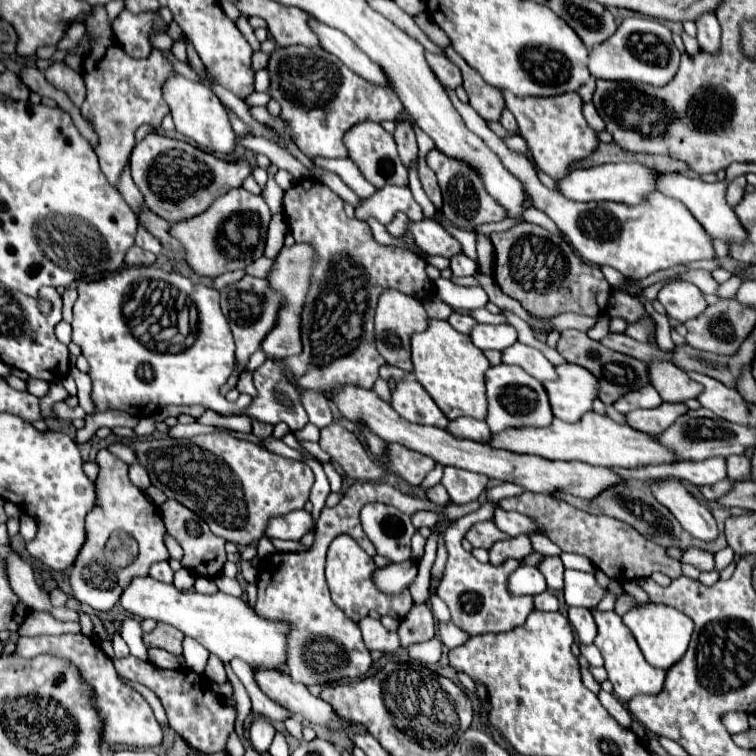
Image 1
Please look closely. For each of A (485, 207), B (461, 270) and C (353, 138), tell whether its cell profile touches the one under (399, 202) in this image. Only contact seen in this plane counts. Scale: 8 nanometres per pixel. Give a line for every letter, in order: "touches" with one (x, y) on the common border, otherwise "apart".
A: apart
B: apart
C: touches (392, 184)

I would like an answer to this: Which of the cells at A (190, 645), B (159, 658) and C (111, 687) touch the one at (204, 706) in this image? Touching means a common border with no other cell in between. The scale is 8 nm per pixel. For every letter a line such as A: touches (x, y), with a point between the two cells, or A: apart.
A: touches (194, 671)
B: touches (164, 668)
C: touches (118, 673)

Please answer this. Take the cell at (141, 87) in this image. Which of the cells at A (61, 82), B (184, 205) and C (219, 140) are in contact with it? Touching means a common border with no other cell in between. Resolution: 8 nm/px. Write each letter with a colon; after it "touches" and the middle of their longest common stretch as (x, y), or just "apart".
A: touches (86, 89)
B: touches (130, 153)
C: touches (162, 93)

